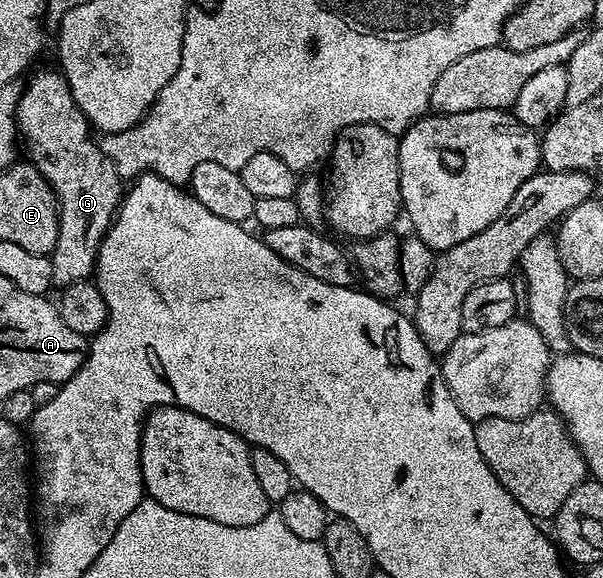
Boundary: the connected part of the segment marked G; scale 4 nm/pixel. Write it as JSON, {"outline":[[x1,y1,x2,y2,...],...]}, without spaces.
{"outline":[[60,69,41,70,29,83,24,83,21,98,17,102,17,133,20,145,27,153,28,161,49,181,49,186,57,196,59,207,59,236,51,255,53,260,53,280,64,288,73,282,86,281,97,269,97,253,105,238,123,197,123,179,112,160,101,151,98,139,91,133,89,121,75,104,71,88]]}

